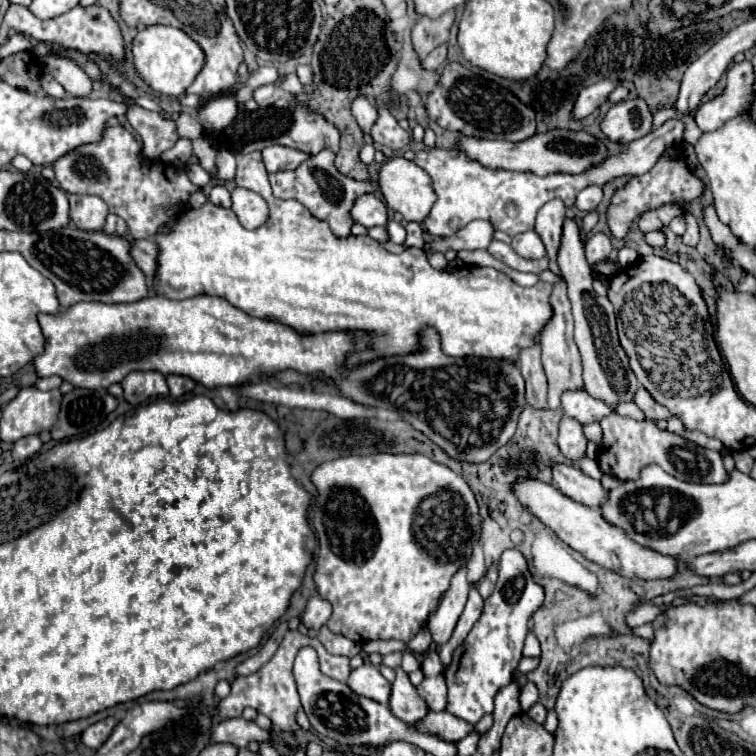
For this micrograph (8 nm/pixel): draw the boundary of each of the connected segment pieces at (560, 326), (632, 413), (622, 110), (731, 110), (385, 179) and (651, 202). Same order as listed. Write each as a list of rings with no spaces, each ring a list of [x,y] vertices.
[[[564,281],[554,285],[550,303],[552,303],[554,315],[552,315],[550,323],[540,333],[540,347],[542,347],[542,367],[544,367],[544,373],[548,377],[548,409],[560,409],[560,395],[564,391],[582,389],[584,381],[582,381],[580,353],[578,353],[578,347],[572,339],[574,319],[572,319],[568,297],[566,297],[566,283]]]
[[[620,403],[618,405],[618,409],[616,409],[616,413],[618,415],[624,415],[624,417],[632,417],[632,419],[636,419],[636,421],[644,421],[644,413],[636,407],[636,403]]]
[[[626,99],[610,107],[602,121],[602,131],[610,141],[630,143],[650,133],[652,113],[644,99]]]
[[[750,61],[734,63],[728,69],[728,83],[722,95],[706,101],[698,107],[694,119],[702,131],[714,131],[724,121],[750,109],[754,99],[754,71]]]
[[[394,157],[382,165],[382,169],[380,169],[380,191],[386,197],[388,207],[392,211],[402,213],[402,217],[406,221],[422,223],[428,217],[432,203],[436,203],[436,191],[432,187],[430,175],[422,167],[418,167],[414,161],[408,161],[404,157]]]
[[[668,149],[660,161],[650,169],[650,173],[644,173],[640,177],[632,177],[630,183],[616,191],[614,197],[612,197],[612,205],[608,207],[608,225],[610,225],[610,231],[614,237],[618,239],[624,239],[628,229],[630,229],[630,223],[636,215],[642,215],[644,211],[650,211],[650,209],[656,209],[660,205],[668,205],[668,203],[686,203],[686,201],[692,201],[696,197],[702,195],[702,189],[704,189],[704,183],[688,169],[686,161],[684,161],[684,155],[676,149]]]

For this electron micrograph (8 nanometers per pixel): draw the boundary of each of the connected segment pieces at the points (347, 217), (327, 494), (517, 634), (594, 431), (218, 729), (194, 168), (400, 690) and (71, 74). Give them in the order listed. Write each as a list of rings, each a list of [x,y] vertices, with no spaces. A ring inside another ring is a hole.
[[[322,149],[318,155],[308,157],[294,171],[272,173],[270,175],[270,185],[272,185],[272,191],[278,199],[296,199],[316,219],[326,221],[336,237],[348,237],[350,235],[350,229],[354,225],[350,209],[354,207],[354,203],[360,195],[366,195],[366,193],[374,191],[374,185],[370,181],[356,181],[356,179],[350,179],[350,177],[342,175],[334,165],[334,153],[328,151],[328,149]]]
[[[374,453],[374,455],[368,455],[368,457],[360,457],[360,455],[352,455],[352,457],[342,457],[342,459],[336,459],[336,461],[330,461],[330,463],[324,463],[320,465],[314,473],[312,473],[312,483],[316,485],[318,489],[318,495],[314,497],[314,503],[310,507],[310,523],[312,523],[312,529],[318,537],[318,545],[320,545],[320,553],[318,553],[318,559],[316,559],[316,575],[314,575],[314,581],[318,585],[318,591],[320,591],[320,597],[326,599],[330,605],[332,605],[332,617],[328,621],[328,629],[332,633],[338,633],[338,635],[344,635],[356,643],[364,643],[364,641],[372,641],[372,639],[382,639],[382,641],[388,641],[388,639],[396,639],[396,641],[404,641],[408,643],[410,639],[414,639],[414,635],[426,625],[428,617],[432,611],[436,611],[442,595],[446,593],[446,589],[450,587],[450,579],[452,575],[464,567],[468,563],[468,559],[472,557],[472,547],[474,543],[480,539],[480,531],[482,531],[482,517],[480,517],[480,511],[478,511],[478,501],[472,493],[472,489],[468,487],[468,483],[456,475],[452,469],[448,469],[446,465],[440,465],[440,463],[434,463],[432,459],[424,457],[424,455],[390,455],[390,453]],[[444,491],[450,491],[454,497],[448,497],[450,501],[448,503],[422,503],[424,499],[432,497],[432,495],[438,495],[438,493],[444,493]]]
[[[516,549],[502,553],[498,567],[498,583],[494,593],[484,601],[480,619],[474,623],[466,641],[452,657],[446,669],[448,685],[448,711],[468,723],[478,723],[482,715],[492,713],[496,693],[512,681],[512,673],[522,659],[522,647],[528,633],[528,619],[540,609],[544,589],[532,581],[524,555]]]
[[[590,423],[584,427],[584,435],[588,441],[592,441],[594,445],[600,445],[600,439],[602,439],[602,429],[600,429],[600,423]]]
[[[242,717],[220,721],[212,727],[212,739],[218,743],[232,743],[240,749],[248,747],[250,741],[264,743],[270,741],[270,731],[258,727],[254,721],[246,721]]]
[[[199,164],[189,166],[187,174],[191,182],[199,188],[203,188],[211,181],[210,175]]]
[[[396,667],[396,679],[392,683],[392,697],[390,697],[390,709],[394,717],[416,723],[428,713],[428,705],[424,703],[424,697],[416,691],[416,687],[410,683],[408,675],[402,671],[402,667]]]
[[[44,57],[44,71],[48,75],[52,75],[64,89],[68,95],[72,97],[88,97],[92,91],[92,81],[90,77],[70,59],[66,57]]]

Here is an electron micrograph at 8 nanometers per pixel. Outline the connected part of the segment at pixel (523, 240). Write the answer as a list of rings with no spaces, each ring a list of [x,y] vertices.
[[[536,231],[520,233],[512,239],[512,249],[524,257],[524,259],[542,259],[546,255],[542,239],[536,235]]]

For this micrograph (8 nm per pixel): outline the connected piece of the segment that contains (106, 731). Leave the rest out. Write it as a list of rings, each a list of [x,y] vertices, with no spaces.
[[[106,717],[106,719],[90,725],[86,731],[82,731],[80,739],[82,739],[82,743],[84,743],[86,747],[98,749],[98,747],[110,737],[114,725],[116,725],[116,719],[114,719],[114,717]]]

